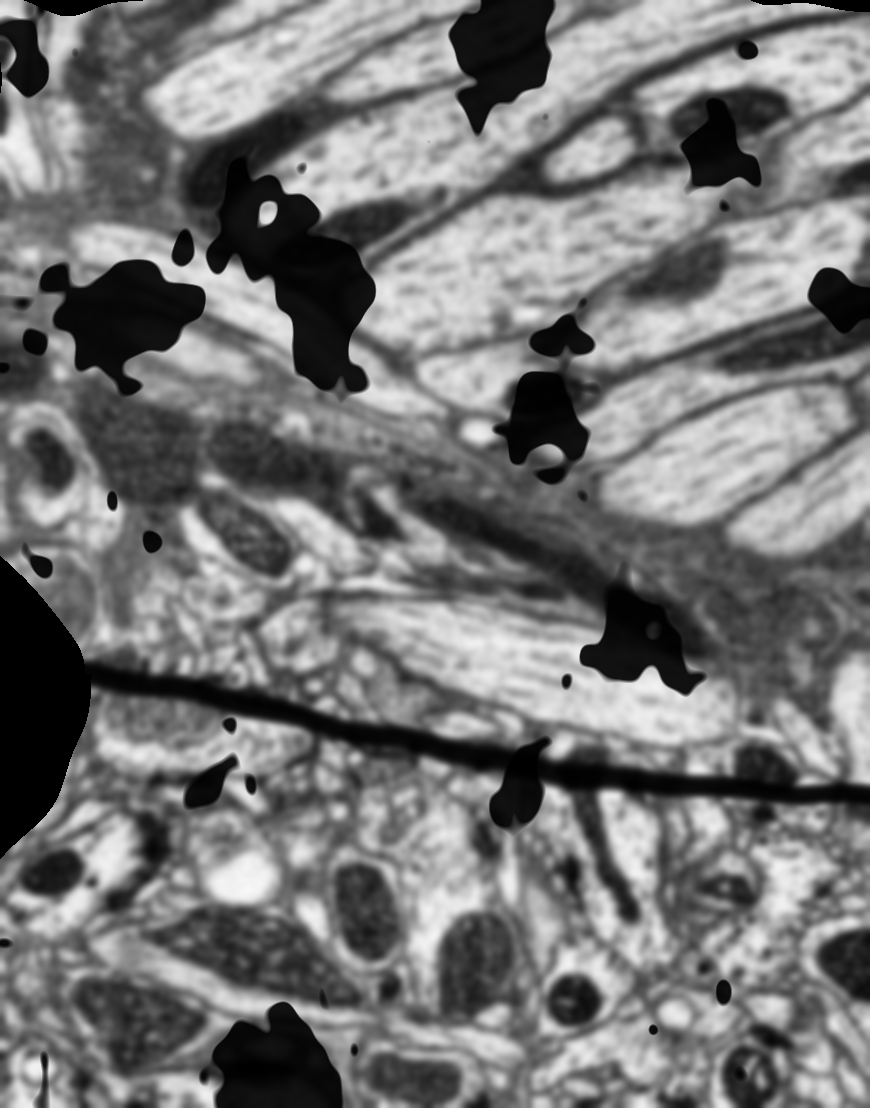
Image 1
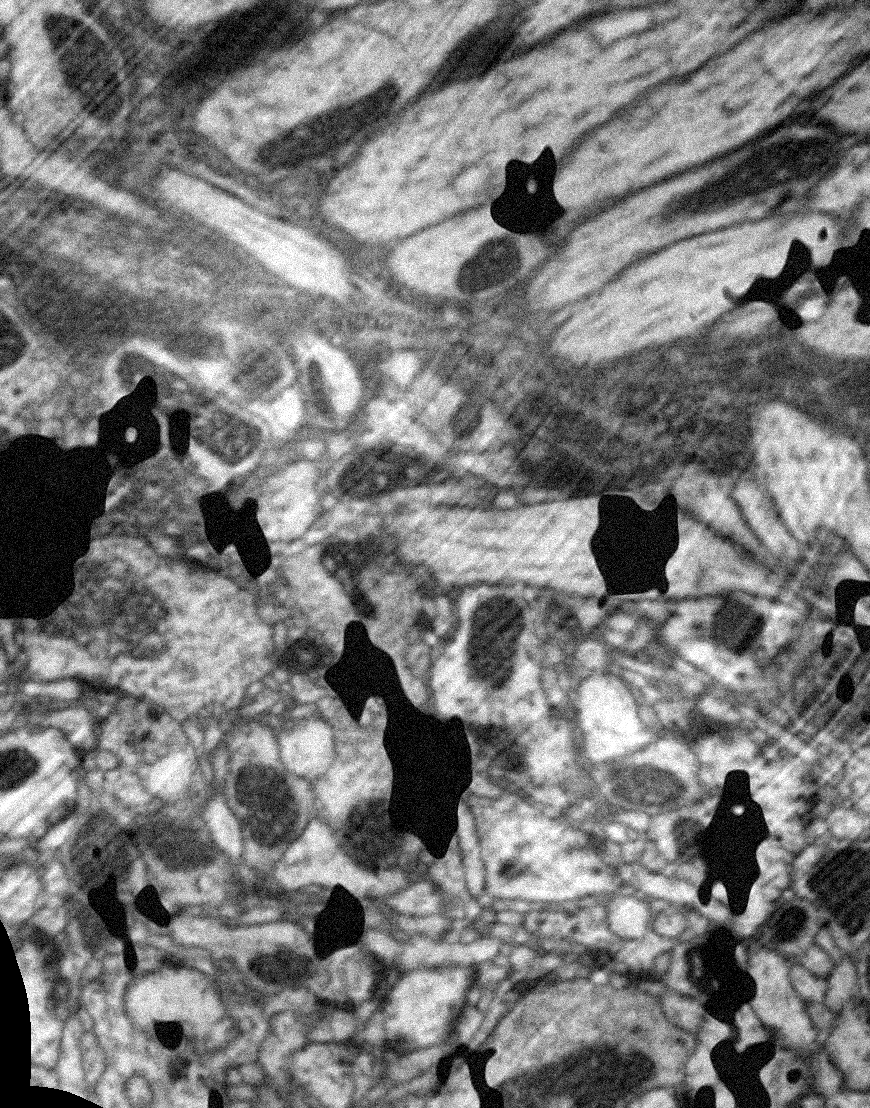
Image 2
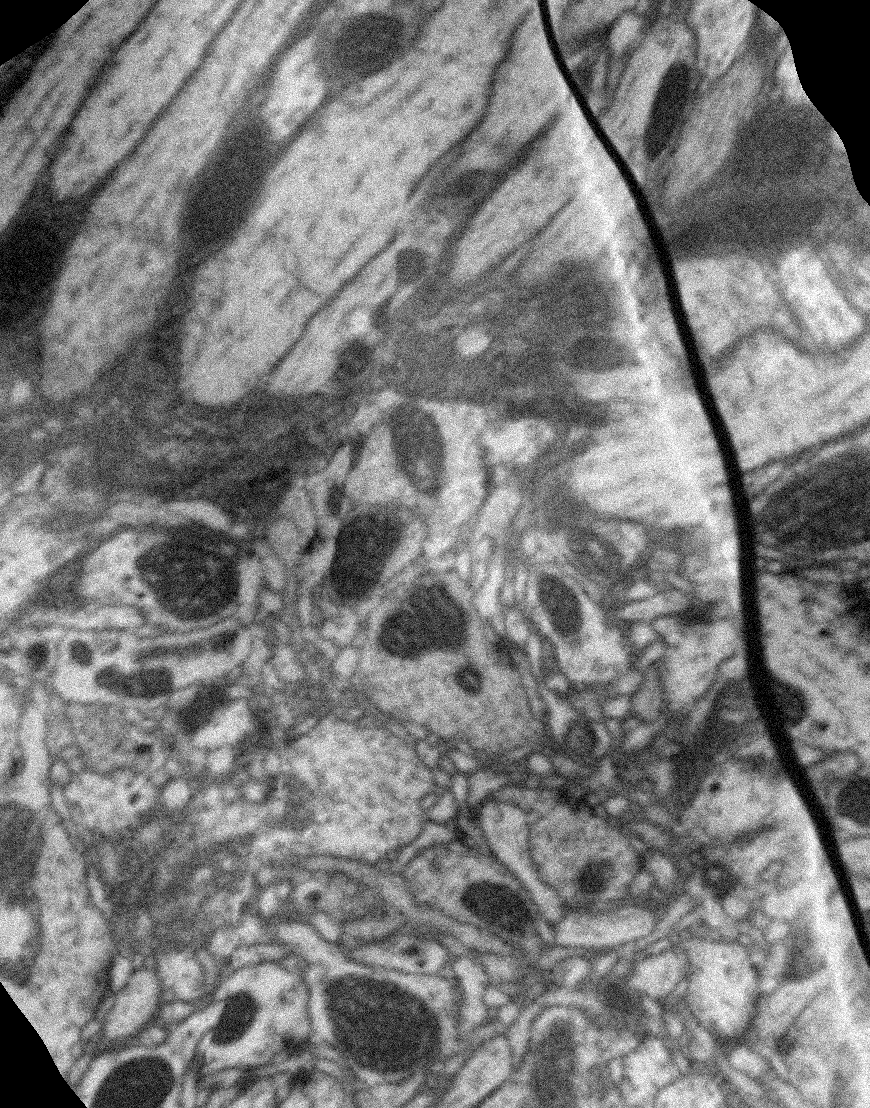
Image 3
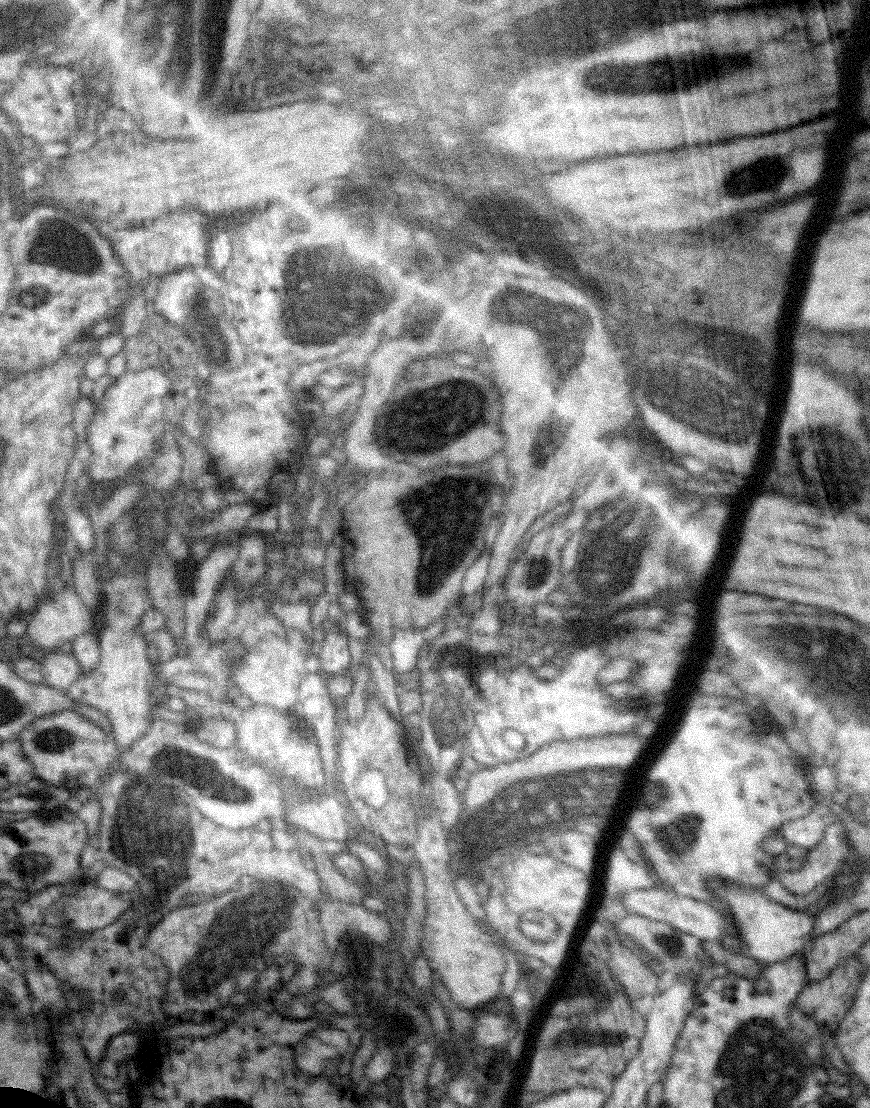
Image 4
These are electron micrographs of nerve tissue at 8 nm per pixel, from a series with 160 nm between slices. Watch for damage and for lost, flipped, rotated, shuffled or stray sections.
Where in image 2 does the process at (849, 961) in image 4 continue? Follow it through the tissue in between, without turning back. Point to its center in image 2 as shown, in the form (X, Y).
(853, 1045)

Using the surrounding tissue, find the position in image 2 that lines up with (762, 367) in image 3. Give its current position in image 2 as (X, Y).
(817, 522)

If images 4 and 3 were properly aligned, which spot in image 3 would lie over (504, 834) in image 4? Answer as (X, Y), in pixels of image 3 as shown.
(685, 814)

